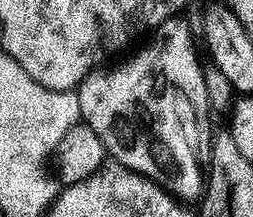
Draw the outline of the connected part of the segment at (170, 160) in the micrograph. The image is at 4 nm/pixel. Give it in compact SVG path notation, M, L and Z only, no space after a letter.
M182 18L165 19L154 28L154 40L147 47L140 48L131 59L124 60L119 67L107 66L91 71L90 76L76 89L76 94L81 122L90 127L96 137L100 137L107 152L113 158L115 155L118 158L115 160L121 166L163 184L179 200L190 201L186 199L197 200L204 190L204 155L190 143L198 143L202 139L202 131L198 128L198 111L209 112L211 108L205 87L206 71L194 48L196 31L190 28L188 20Z

